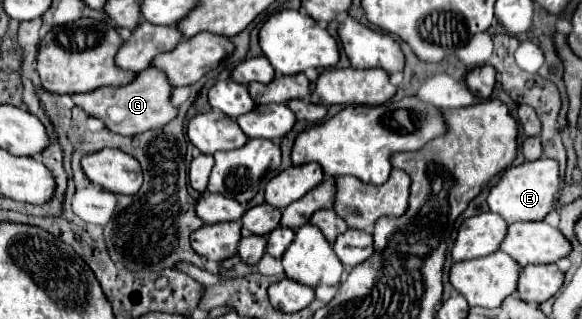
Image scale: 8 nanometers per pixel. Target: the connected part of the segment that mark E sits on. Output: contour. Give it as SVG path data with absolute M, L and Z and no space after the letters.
M538 159L538 161L526 161L520 167L512 167L504 173L500 183L492 187L488 195L490 211L504 217L506 223L516 221L542 221L550 211L556 209L556 195L560 191L560 169L556 159Z

